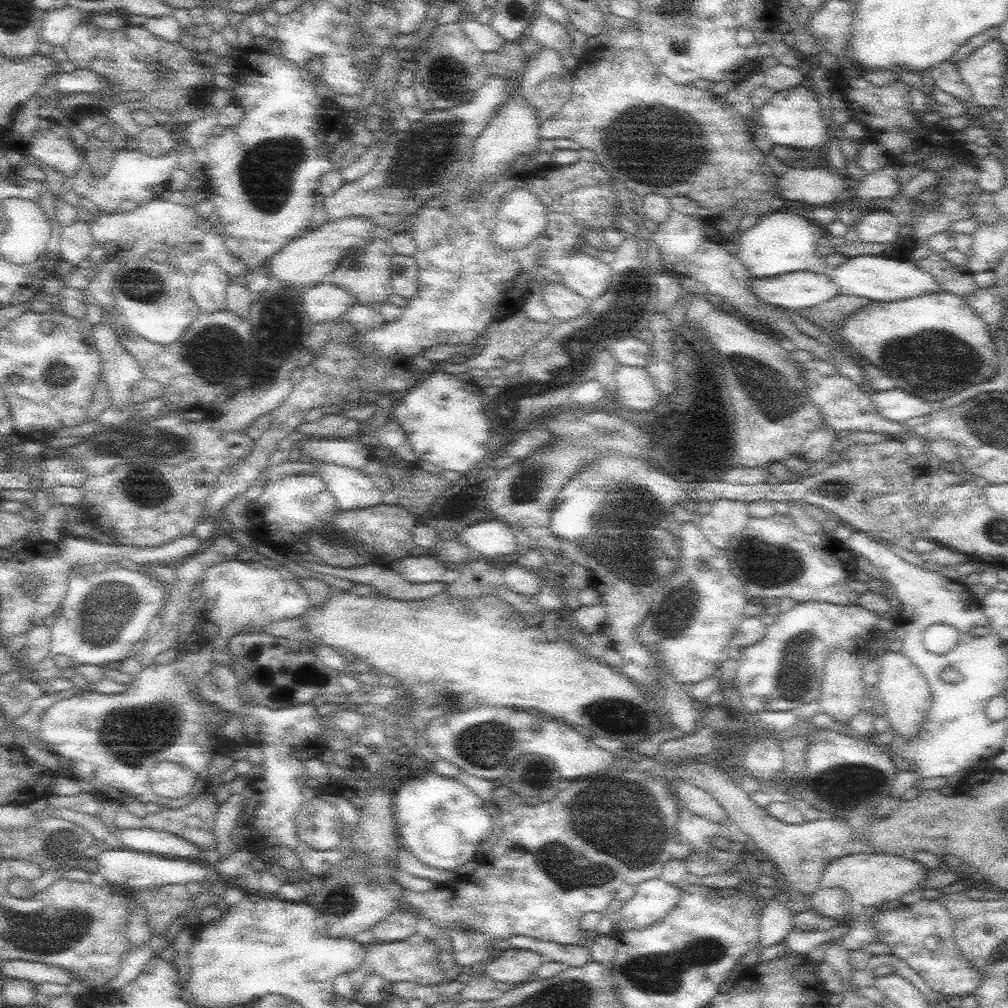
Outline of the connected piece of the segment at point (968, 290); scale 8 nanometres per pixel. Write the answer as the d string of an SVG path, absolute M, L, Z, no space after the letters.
M932 253L916 262L920 268L932 273L943 286L943 290L966 298L979 286L968 265L956 266L943 253Z

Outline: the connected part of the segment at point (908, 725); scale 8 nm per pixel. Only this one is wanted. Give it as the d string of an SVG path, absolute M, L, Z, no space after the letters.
M883 647L879 651L879 655L882 670L876 686L878 686L886 707L887 716L885 718L894 734L905 739L913 739L920 732L920 727L924 724L931 709L930 686L920 668L914 666L910 658L902 651L894 652Z

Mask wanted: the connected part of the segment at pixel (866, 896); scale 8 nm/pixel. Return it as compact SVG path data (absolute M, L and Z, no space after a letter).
M884 852L849 854L828 863L823 872L819 888L843 888L851 901L851 916L863 914L865 908L881 906L885 902L900 900L904 894L925 886L926 865L914 861L910 855Z

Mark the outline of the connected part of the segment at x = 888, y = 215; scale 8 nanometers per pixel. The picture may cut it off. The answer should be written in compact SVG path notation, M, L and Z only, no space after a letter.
M886 209L871 211L862 216L856 230L862 242L888 243L894 242L900 236L901 227L898 217Z

